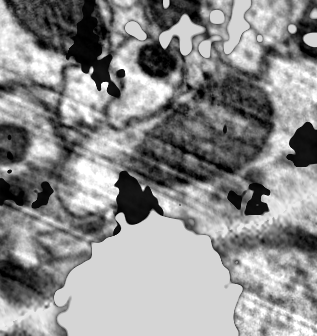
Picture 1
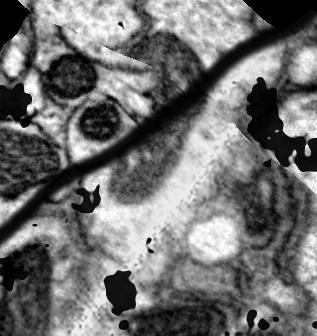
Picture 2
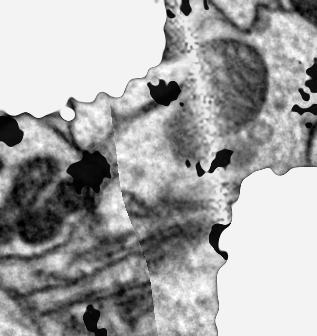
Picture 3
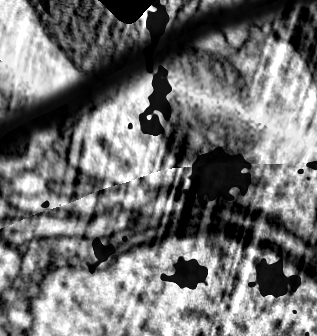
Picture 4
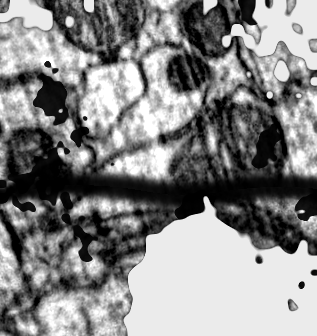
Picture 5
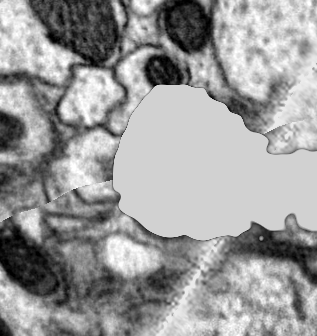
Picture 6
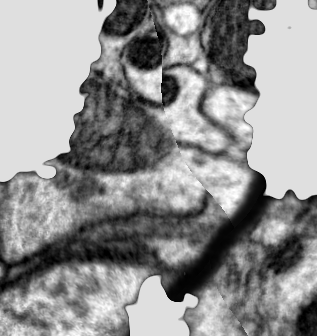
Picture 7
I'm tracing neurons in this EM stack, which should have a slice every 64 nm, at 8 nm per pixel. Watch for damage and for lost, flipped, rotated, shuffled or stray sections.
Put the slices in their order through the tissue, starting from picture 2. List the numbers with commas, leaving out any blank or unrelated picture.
2, 6, 1, 7, 5, 3, 4

